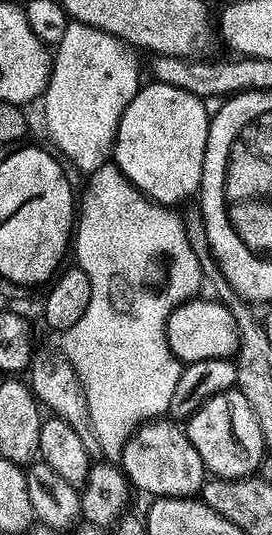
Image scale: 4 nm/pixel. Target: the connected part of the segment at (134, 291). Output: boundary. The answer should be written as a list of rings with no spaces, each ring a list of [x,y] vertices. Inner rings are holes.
[[[106,163],[88,174],[85,194],[79,197],[79,212],[75,217],[76,264],[87,271],[91,279],[91,303],[79,321],[63,333],[66,359],[75,369],[87,399],[91,427],[99,439],[101,457],[106,462],[120,462],[129,436],[142,425],[168,414],[175,383],[179,383],[182,362],[171,351],[165,328],[169,316],[184,301],[192,301],[203,286],[199,259],[187,243],[185,222],[169,209],[148,201],[134,182],[122,175],[116,164]]]

